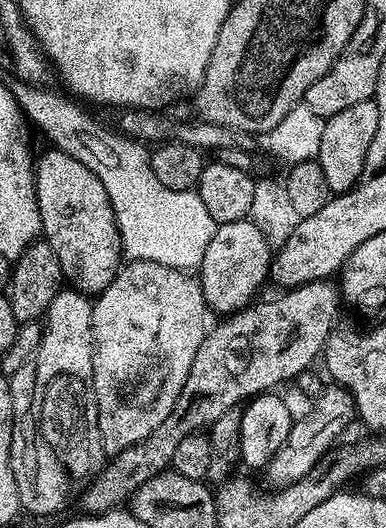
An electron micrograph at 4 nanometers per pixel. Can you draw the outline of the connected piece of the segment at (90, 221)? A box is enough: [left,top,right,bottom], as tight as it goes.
[34,147,122,295]

